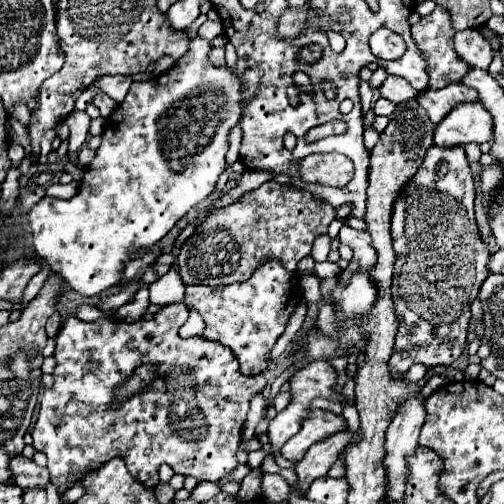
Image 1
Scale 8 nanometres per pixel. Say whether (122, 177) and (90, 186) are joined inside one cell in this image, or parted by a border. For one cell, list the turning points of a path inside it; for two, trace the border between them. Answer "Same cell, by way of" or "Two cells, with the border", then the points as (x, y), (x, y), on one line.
Same cell, by way of (109, 190)

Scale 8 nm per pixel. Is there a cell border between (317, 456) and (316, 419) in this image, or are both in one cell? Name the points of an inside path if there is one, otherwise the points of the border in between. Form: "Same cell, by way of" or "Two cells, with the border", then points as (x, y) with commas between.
Two cells, with the border (305, 454), (313, 444), (322, 442), (333, 436), (333, 434), (338, 434), (348, 429)

